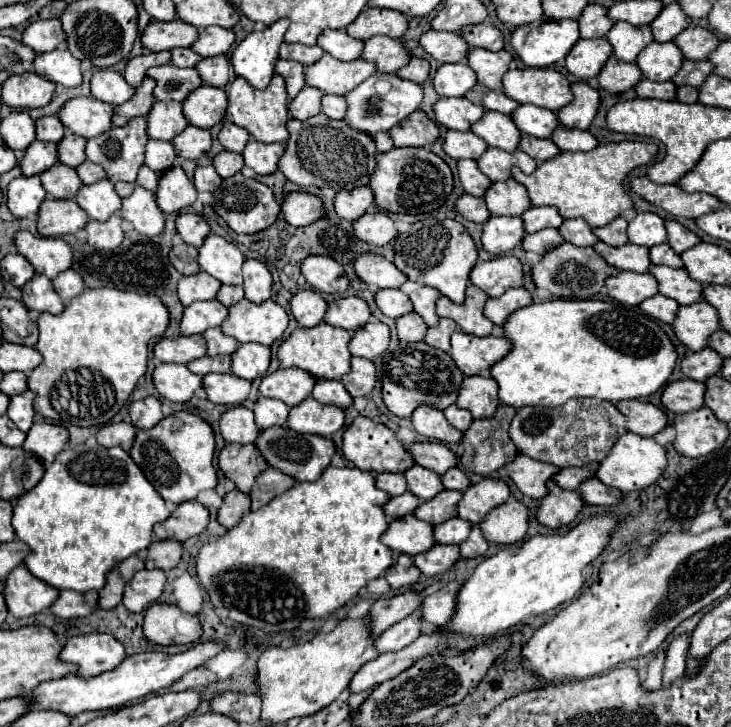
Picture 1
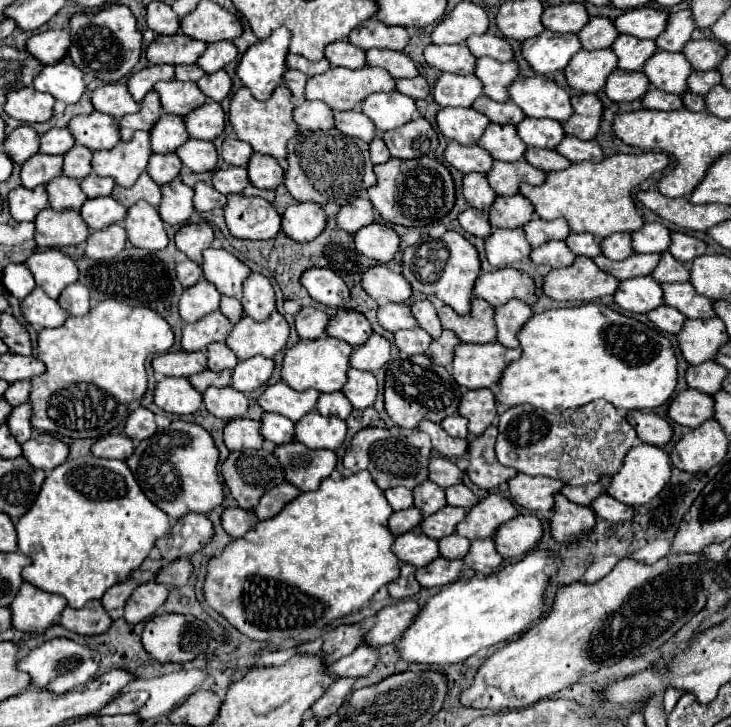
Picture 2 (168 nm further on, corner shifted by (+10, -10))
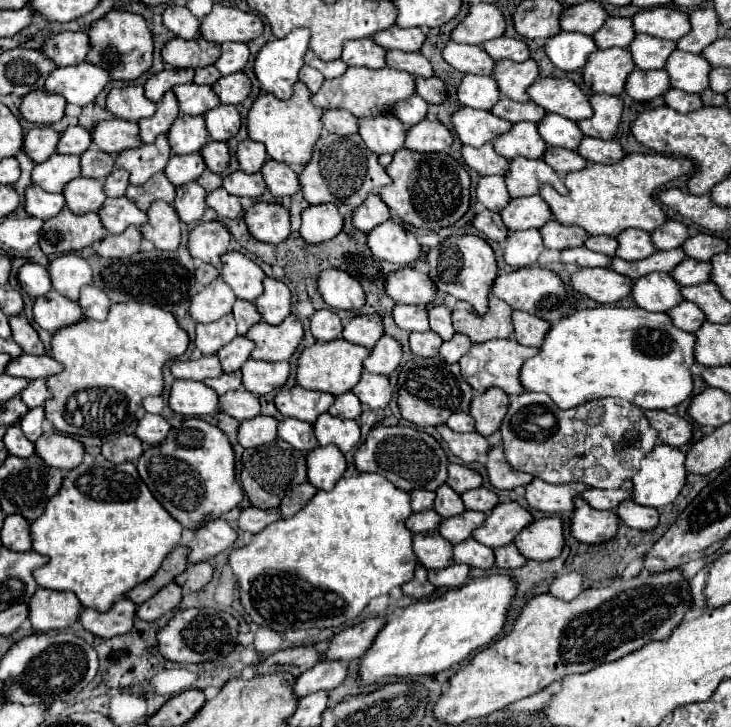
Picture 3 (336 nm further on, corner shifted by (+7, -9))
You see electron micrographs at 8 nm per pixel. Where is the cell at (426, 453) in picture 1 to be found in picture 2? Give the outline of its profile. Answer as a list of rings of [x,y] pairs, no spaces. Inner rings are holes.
[[[432,457],[430,459],[430,481],[440,485],[442,489],[450,485],[458,485],[462,481],[462,471],[456,463],[452,463],[446,457]]]

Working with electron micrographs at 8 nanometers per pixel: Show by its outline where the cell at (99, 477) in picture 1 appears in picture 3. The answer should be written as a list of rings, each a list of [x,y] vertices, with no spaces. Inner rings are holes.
[[[85,456],[85,460],[65,476],[61,492],[49,500],[45,514],[31,524],[33,550],[51,558],[43,568],[33,572],[33,578],[41,588],[69,590],[85,608],[105,612],[117,598],[123,598],[127,590],[149,580],[157,572],[163,558],[179,544],[181,530],[183,526],[163,510],[139,478],[133,462],[113,464],[103,456]]]

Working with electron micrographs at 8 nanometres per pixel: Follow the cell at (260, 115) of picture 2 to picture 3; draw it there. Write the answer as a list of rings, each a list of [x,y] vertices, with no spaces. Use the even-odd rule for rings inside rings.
[[[297,82],[293,86],[293,96],[287,100],[279,100],[269,92],[261,92],[255,98],[253,106],[247,112],[247,134],[251,140],[265,144],[269,158],[289,166],[303,166],[309,162],[313,144],[321,136],[321,114],[323,110],[311,104],[311,92],[307,86],[303,82]]]

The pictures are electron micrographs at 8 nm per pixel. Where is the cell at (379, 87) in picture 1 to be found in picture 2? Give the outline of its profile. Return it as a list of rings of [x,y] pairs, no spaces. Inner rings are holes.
[[[398,91],[374,93],[366,97],[366,103],[362,103],[360,109],[374,121],[378,133],[386,133],[390,129],[402,127],[408,121],[412,121],[412,115],[416,111],[416,101]]]

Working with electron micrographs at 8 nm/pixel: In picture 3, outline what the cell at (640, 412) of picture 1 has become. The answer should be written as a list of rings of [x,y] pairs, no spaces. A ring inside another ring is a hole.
[[[647,410],[645,416],[649,418],[649,424],[657,430],[659,440],[663,444],[671,444],[679,448],[687,444],[693,436],[691,424],[673,412],[667,414],[665,410]]]

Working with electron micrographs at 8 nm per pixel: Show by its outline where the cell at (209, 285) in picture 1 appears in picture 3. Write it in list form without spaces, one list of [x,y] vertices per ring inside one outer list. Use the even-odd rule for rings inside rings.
[[[215,278],[209,286],[205,286],[201,292],[197,292],[191,298],[189,314],[195,322],[209,324],[225,314],[231,314],[233,302],[235,302],[233,290],[221,278]]]

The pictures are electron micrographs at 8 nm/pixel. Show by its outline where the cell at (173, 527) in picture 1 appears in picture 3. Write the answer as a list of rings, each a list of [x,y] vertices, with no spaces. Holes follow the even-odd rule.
[[[221,518],[205,522],[201,530],[195,530],[195,538],[185,546],[189,548],[189,564],[209,560],[211,556],[227,550],[237,540],[237,532]]]

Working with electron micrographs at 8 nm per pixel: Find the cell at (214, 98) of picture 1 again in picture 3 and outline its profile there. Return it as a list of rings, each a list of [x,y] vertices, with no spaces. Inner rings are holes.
[[[219,104],[217,108],[209,110],[203,118],[205,118],[211,140],[225,142],[225,140],[233,138],[241,126],[241,116],[239,116],[237,108],[231,104]]]

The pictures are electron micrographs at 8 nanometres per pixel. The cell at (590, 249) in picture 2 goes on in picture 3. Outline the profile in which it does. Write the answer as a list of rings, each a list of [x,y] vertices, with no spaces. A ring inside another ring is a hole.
[[[589,236],[589,238],[585,240],[585,248],[589,248],[589,250],[597,250],[599,254],[615,256],[617,240],[611,238],[611,236]]]

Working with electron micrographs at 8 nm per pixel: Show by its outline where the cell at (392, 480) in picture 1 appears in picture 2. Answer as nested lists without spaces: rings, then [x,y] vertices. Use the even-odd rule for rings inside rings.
[[[392,487],[392,489],[386,489],[384,491],[388,503],[392,505],[394,511],[400,511],[400,509],[410,509],[414,505],[414,495],[412,495],[412,489],[406,489],[406,487]]]

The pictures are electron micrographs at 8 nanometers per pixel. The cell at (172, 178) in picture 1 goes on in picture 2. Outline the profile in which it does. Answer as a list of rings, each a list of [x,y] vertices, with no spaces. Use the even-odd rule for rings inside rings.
[[[180,179],[162,187],[162,203],[158,207],[162,219],[170,225],[184,225],[194,213],[194,189],[184,185]]]

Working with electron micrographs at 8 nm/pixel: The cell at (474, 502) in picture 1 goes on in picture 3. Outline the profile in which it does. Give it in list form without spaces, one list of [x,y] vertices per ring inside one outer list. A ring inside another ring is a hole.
[[[499,502],[489,514],[487,522],[483,522],[475,532],[473,538],[489,548],[511,544],[513,538],[533,522],[533,516],[529,510],[525,510],[517,502]]]

